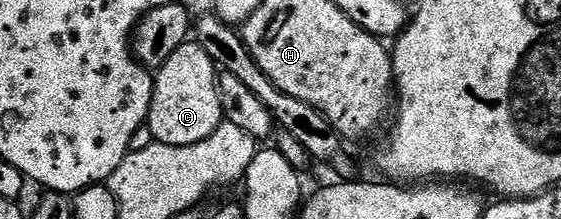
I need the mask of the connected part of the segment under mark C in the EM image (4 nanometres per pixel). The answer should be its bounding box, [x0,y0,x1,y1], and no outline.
[149,42,224,146]

